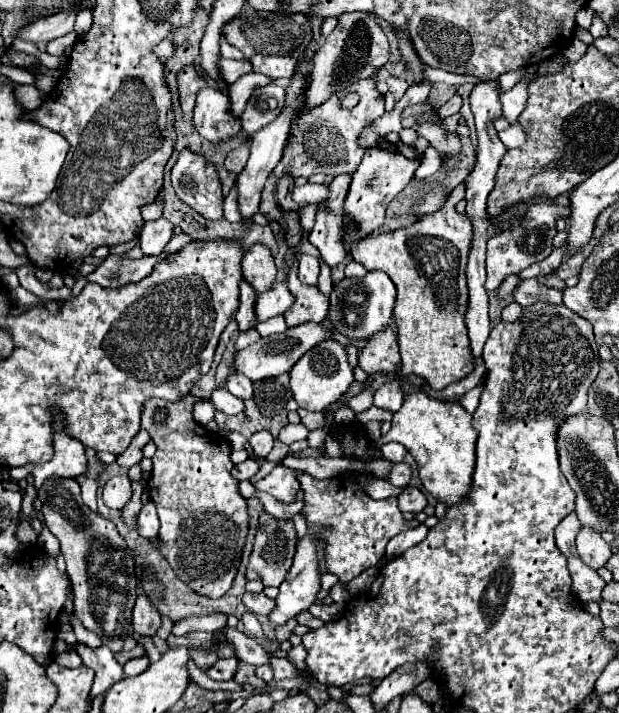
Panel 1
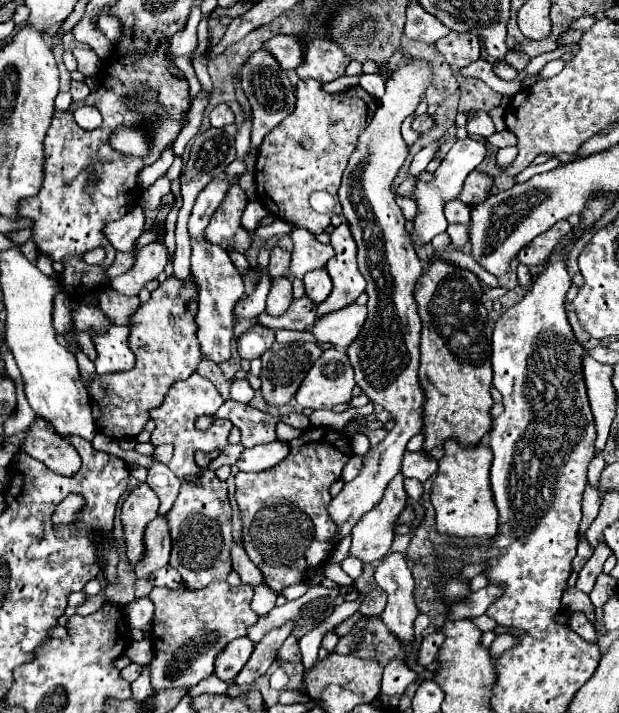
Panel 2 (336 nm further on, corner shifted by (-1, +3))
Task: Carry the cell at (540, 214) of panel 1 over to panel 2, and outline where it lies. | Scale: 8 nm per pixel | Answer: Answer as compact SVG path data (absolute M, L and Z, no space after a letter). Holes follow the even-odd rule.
M568 221L556 223L556 227L552 227L550 231L544 231L544 235L538 235L528 247L524 247L524 251L520 251L520 255L518 255L518 261L526 263L526 265L544 263L550 257L550 253L554 251L554 247L560 243L560 239L570 233L570 229L572 227Z

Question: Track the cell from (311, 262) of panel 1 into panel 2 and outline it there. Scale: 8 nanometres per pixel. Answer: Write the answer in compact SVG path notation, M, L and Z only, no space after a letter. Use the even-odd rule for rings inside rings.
M320 269L304 275L304 289L306 289L306 297L310 297L316 305L320 305L332 291L332 279L328 271Z

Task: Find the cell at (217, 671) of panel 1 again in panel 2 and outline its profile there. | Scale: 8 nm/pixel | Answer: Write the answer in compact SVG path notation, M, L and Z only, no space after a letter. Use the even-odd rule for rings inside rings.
M248 637L234 639L228 643L228 647L218 655L216 659L216 675L222 681L230 681L240 673L240 669L248 663L250 655L254 651L254 643Z

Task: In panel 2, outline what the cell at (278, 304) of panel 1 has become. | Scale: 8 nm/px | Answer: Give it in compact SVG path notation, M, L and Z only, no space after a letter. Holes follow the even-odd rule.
M294 227L290 233L294 241L294 253L290 263L290 275L302 279L308 271L324 269L326 263L332 259L334 249L330 243L320 243L310 231L302 227Z

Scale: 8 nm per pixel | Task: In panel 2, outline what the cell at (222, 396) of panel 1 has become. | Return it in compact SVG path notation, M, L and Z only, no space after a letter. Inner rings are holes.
M234 381L234 383L232 383L232 399L234 399L234 401L250 403L252 397L254 397L254 389L250 387L248 381Z

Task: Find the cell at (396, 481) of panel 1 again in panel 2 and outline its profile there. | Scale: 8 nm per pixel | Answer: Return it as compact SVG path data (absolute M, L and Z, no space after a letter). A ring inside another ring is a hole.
M396 473L396 477L388 483L382 501L354 525L354 529L352 529L352 547L350 547L348 555L360 559L362 563L372 563L372 561L378 561L384 555L388 555L392 539L394 539L394 527L396 527L396 521L398 521L404 507L406 507L404 475Z

